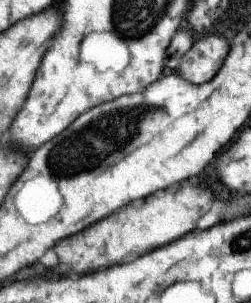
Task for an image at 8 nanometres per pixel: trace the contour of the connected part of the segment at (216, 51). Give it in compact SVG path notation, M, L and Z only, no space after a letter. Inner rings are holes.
M207 34L203 39L190 45L183 57L180 57L175 73L195 85L208 82L227 57L230 48L230 44L227 43L222 36Z

